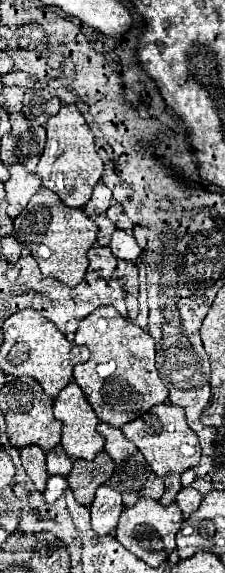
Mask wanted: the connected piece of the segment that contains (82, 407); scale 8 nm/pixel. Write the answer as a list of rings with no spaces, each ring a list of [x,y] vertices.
[[[72,381],[54,399],[54,417],[62,421],[62,447],[74,459],[92,461],[104,447],[104,437],[96,431],[98,417]]]

